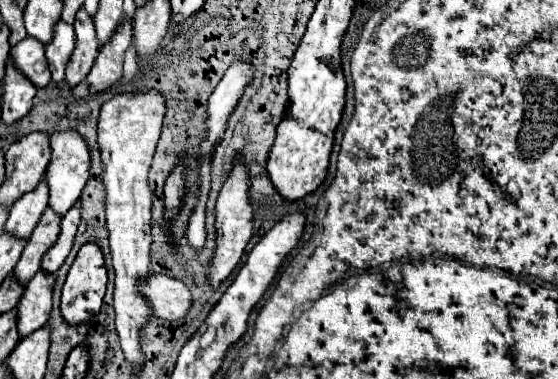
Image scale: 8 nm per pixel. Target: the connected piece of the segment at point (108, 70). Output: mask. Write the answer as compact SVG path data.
M122 26L122 30L118 30L118 34L114 34L114 42L110 42L110 46L100 48L100 54L98 54L90 74L86 76L84 82L80 82L72 90L72 96L86 98L86 96L92 96L92 94L98 94L98 92L110 88L114 82L118 82L122 78L124 52L130 46L130 40L132 40L130 26Z

